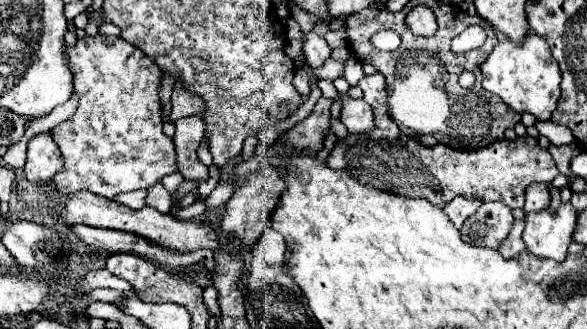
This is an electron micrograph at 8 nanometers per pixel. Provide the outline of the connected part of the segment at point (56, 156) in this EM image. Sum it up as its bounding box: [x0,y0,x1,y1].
[24,133,64,181]

